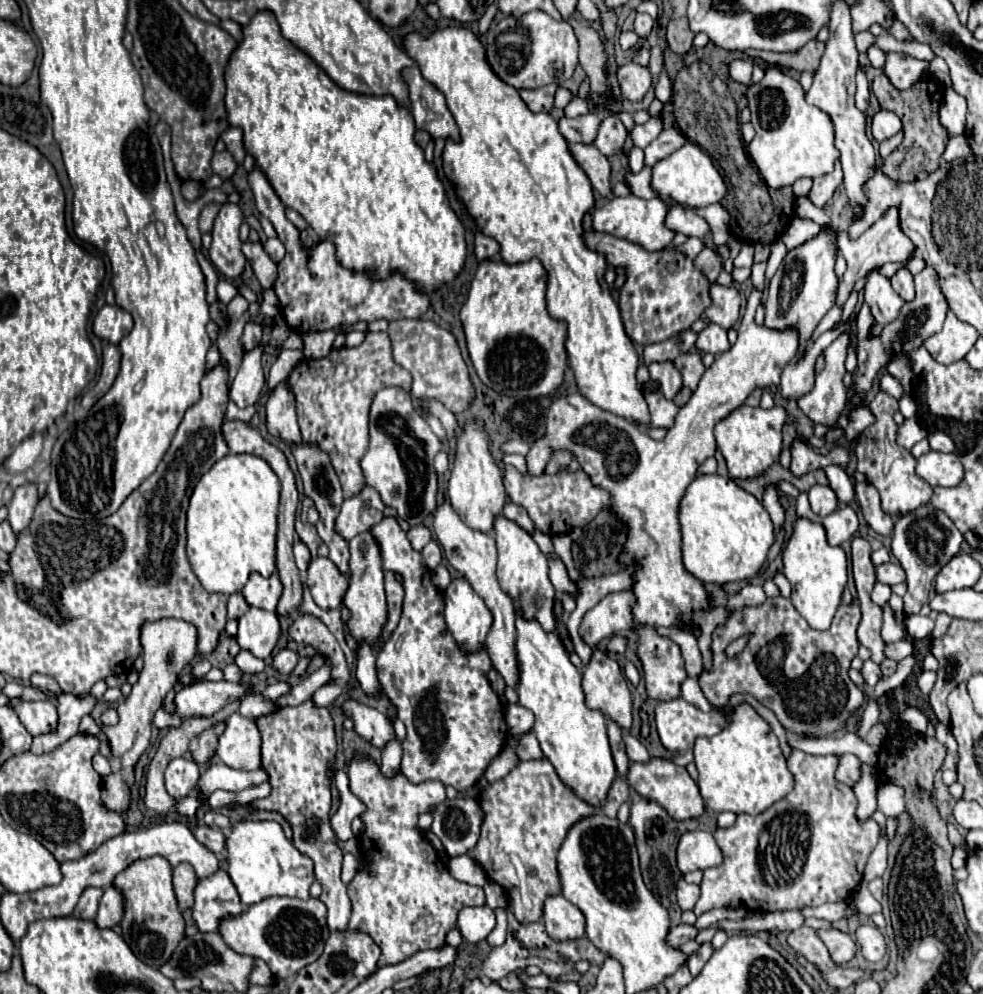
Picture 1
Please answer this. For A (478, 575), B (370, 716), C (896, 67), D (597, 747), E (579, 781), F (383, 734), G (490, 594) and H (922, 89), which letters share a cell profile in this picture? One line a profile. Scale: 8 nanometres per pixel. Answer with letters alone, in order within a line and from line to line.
A G
B F
C
D E
H

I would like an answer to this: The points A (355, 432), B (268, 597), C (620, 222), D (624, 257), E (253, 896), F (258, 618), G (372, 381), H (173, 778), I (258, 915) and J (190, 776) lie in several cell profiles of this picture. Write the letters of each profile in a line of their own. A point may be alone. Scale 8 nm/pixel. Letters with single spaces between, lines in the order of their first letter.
A G
B
C
D
E
F
H J
I

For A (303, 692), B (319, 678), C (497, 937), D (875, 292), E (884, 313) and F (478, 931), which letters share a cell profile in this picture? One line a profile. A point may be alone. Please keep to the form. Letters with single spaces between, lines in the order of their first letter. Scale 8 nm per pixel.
A B
C
D E
F

